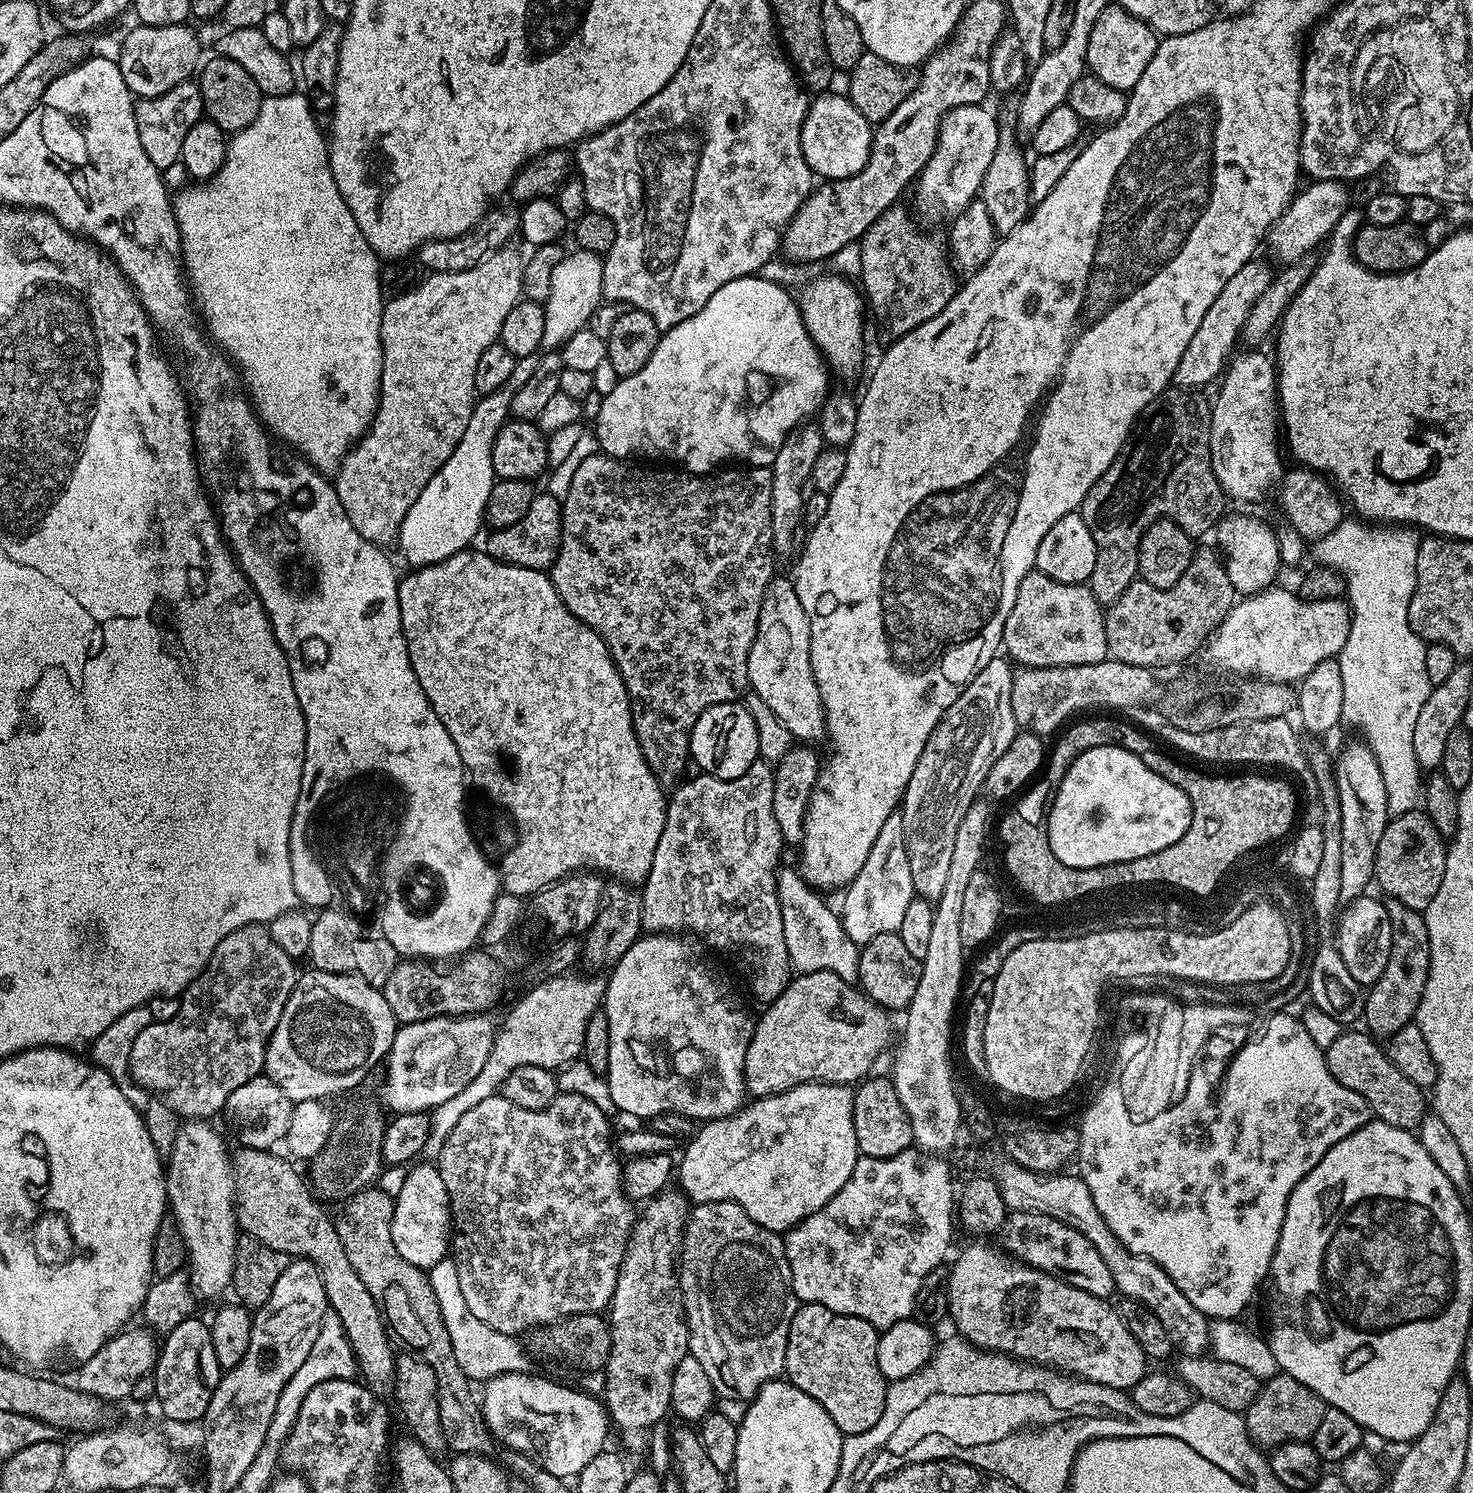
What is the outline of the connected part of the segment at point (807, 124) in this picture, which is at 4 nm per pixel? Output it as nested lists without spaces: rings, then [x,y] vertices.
[[[817,95],[809,103],[808,113],[802,122],[802,154],[806,158],[812,173],[817,177],[824,176],[820,178],[823,178],[825,181],[850,178],[854,174],[858,174],[862,170],[862,166],[866,166],[866,162],[870,158],[872,134],[874,131],[873,125],[869,124],[866,118],[862,118],[862,114],[858,114],[858,110],[852,105],[847,95],[832,95]]]

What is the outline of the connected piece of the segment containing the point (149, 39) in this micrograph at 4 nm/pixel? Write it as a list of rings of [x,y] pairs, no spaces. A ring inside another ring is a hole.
[[[137,23],[135,27],[125,34],[124,45],[118,55],[122,78],[126,78],[126,86],[132,91],[133,97],[140,100],[158,98],[166,94],[166,90],[174,90],[174,86],[189,79],[197,71],[201,59],[200,40],[192,26],[146,26]]]

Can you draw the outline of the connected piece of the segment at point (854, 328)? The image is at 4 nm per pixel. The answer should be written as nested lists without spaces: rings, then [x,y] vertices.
[[[831,274],[832,276],[820,276],[812,280],[804,288],[804,293],[799,293],[798,303],[800,313],[804,319],[806,330],[810,338],[818,346],[818,350],[830,365],[831,371],[836,372],[844,380],[852,380],[860,372],[864,364],[864,310],[866,314],[866,300],[861,289],[855,283],[851,284],[849,277],[844,274]]]

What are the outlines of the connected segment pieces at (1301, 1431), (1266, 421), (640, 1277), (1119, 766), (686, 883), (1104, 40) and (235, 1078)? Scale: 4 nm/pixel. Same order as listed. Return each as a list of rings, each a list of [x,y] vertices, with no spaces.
[[[1277,1374],[1261,1383],[1258,1398],[1254,1398],[1243,1417],[1253,1444],[1261,1450],[1271,1450],[1291,1440],[1311,1441],[1318,1422],[1322,1422],[1325,1407],[1324,1400],[1314,1390],[1302,1386],[1298,1378]]]
[[[1244,350],[1239,355],[1237,353],[1227,364],[1221,378],[1218,382],[1219,390],[1212,400],[1212,414],[1210,424],[1210,456],[1211,466],[1214,467],[1215,478],[1218,479],[1219,485],[1222,486],[1225,495],[1229,499],[1236,499],[1242,502],[1254,502],[1260,499],[1272,485],[1275,485],[1276,481],[1279,481],[1284,472],[1284,465],[1280,462],[1280,454],[1278,452],[1278,442],[1280,443],[1280,423],[1279,423],[1279,403],[1276,399],[1276,378],[1277,371],[1275,369],[1275,361],[1268,355],[1268,357],[1262,352],[1252,352],[1256,350]]]
[[[679,1190],[659,1192],[639,1209],[612,1295],[612,1349],[602,1372],[602,1403],[609,1421],[615,1427],[616,1424],[620,1427],[621,1442],[632,1452],[642,1451],[648,1444],[648,1428],[654,1427],[664,1415],[669,1415],[672,1406],[672,1375],[676,1372],[678,1362],[689,1355],[688,1320],[684,1316],[684,1299],[678,1283],[678,1249],[689,1215],[690,1201]]]
[[[1098,746],[1094,750],[1086,750],[1085,753],[1082,753],[1066,770],[1066,776],[1062,778],[1061,785],[1058,786],[1056,809],[1050,812],[1050,846],[1056,847],[1058,860],[1070,867],[1106,866],[1108,863],[1146,858],[1150,854],[1166,850],[1166,846],[1174,846],[1174,842],[1178,842],[1178,838],[1182,838],[1182,834],[1186,834],[1191,821],[1192,800],[1186,798],[1186,794],[1182,790],[1178,790],[1178,786],[1174,786],[1174,782],[1166,782],[1166,778],[1154,774],[1154,770],[1150,770],[1150,766],[1146,766],[1146,762],[1141,757],[1135,756],[1130,750],[1122,750],[1118,746]]]
[[[758,758],[750,766],[746,774],[740,776],[740,784],[708,784],[708,780],[702,780],[698,775],[685,779],[675,785],[670,799],[667,801],[666,822],[662,830],[662,838],[658,838],[658,846],[654,850],[654,862],[650,862],[650,874],[642,885],[642,929],[648,934],[695,934],[705,945],[713,944],[720,952],[728,955],[728,960],[740,971],[742,979],[748,983],[748,988],[763,1002],[771,1002],[786,990],[789,980],[794,975],[794,969],[788,958],[786,939],[782,928],[782,910],[779,909],[778,896],[776,894],[776,871],[780,856],[780,847],[785,847],[785,841],[779,832],[778,823],[774,820],[773,795],[774,782],[773,765]]]
[[[1109,3],[1102,14],[1098,14],[1098,22],[1090,30],[1090,42],[1086,46],[1087,71],[1115,88],[1130,90],[1142,78],[1142,70],[1150,66],[1150,58],[1154,58],[1158,43],[1158,33],[1146,22],[1134,18],[1119,3]]]
[[[247,924],[222,938],[214,950],[202,974],[179,997],[181,1009],[172,1021],[158,1021],[146,1026],[141,1032],[139,1043],[129,1058],[129,1073],[137,1085],[146,1091],[170,1098],[172,1109],[181,1118],[208,1120],[212,1115],[223,1113],[226,1098],[238,1090],[238,1086],[250,1082],[250,1078],[264,1072],[266,1047],[263,1043],[253,1048],[239,1048],[232,1044],[236,1032],[249,1024],[260,1031],[261,1041],[267,1042],[282,1018],[282,1010],[290,998],[298,979],[297,961],[268,932],[263,924]]]

